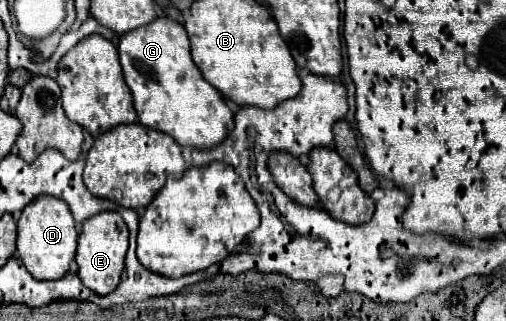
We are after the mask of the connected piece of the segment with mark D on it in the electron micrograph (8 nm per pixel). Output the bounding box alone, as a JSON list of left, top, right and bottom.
[16,196,76,280]

